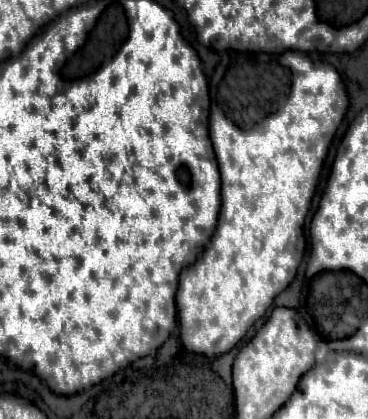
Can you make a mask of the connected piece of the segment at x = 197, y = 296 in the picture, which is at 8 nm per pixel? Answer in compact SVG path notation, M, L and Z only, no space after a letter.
M292 52L292 56L286 54L284 64L288 64L288 72L292 72L292 92L288 92L284 108L280 108L276 116L268 116L264 124L256 124L252 132L240 132L236 124L224 120L224 114L210 112L208 130L222 178L222 208L208 246L192 266L180 272L176 308L180 344L186 352L206 358L218 358L230 352L244 338L248 328L264 316L274 298L288 288L304 256L304 220L328 146L348 108L348 96L332 66L314 64L300 52Z

